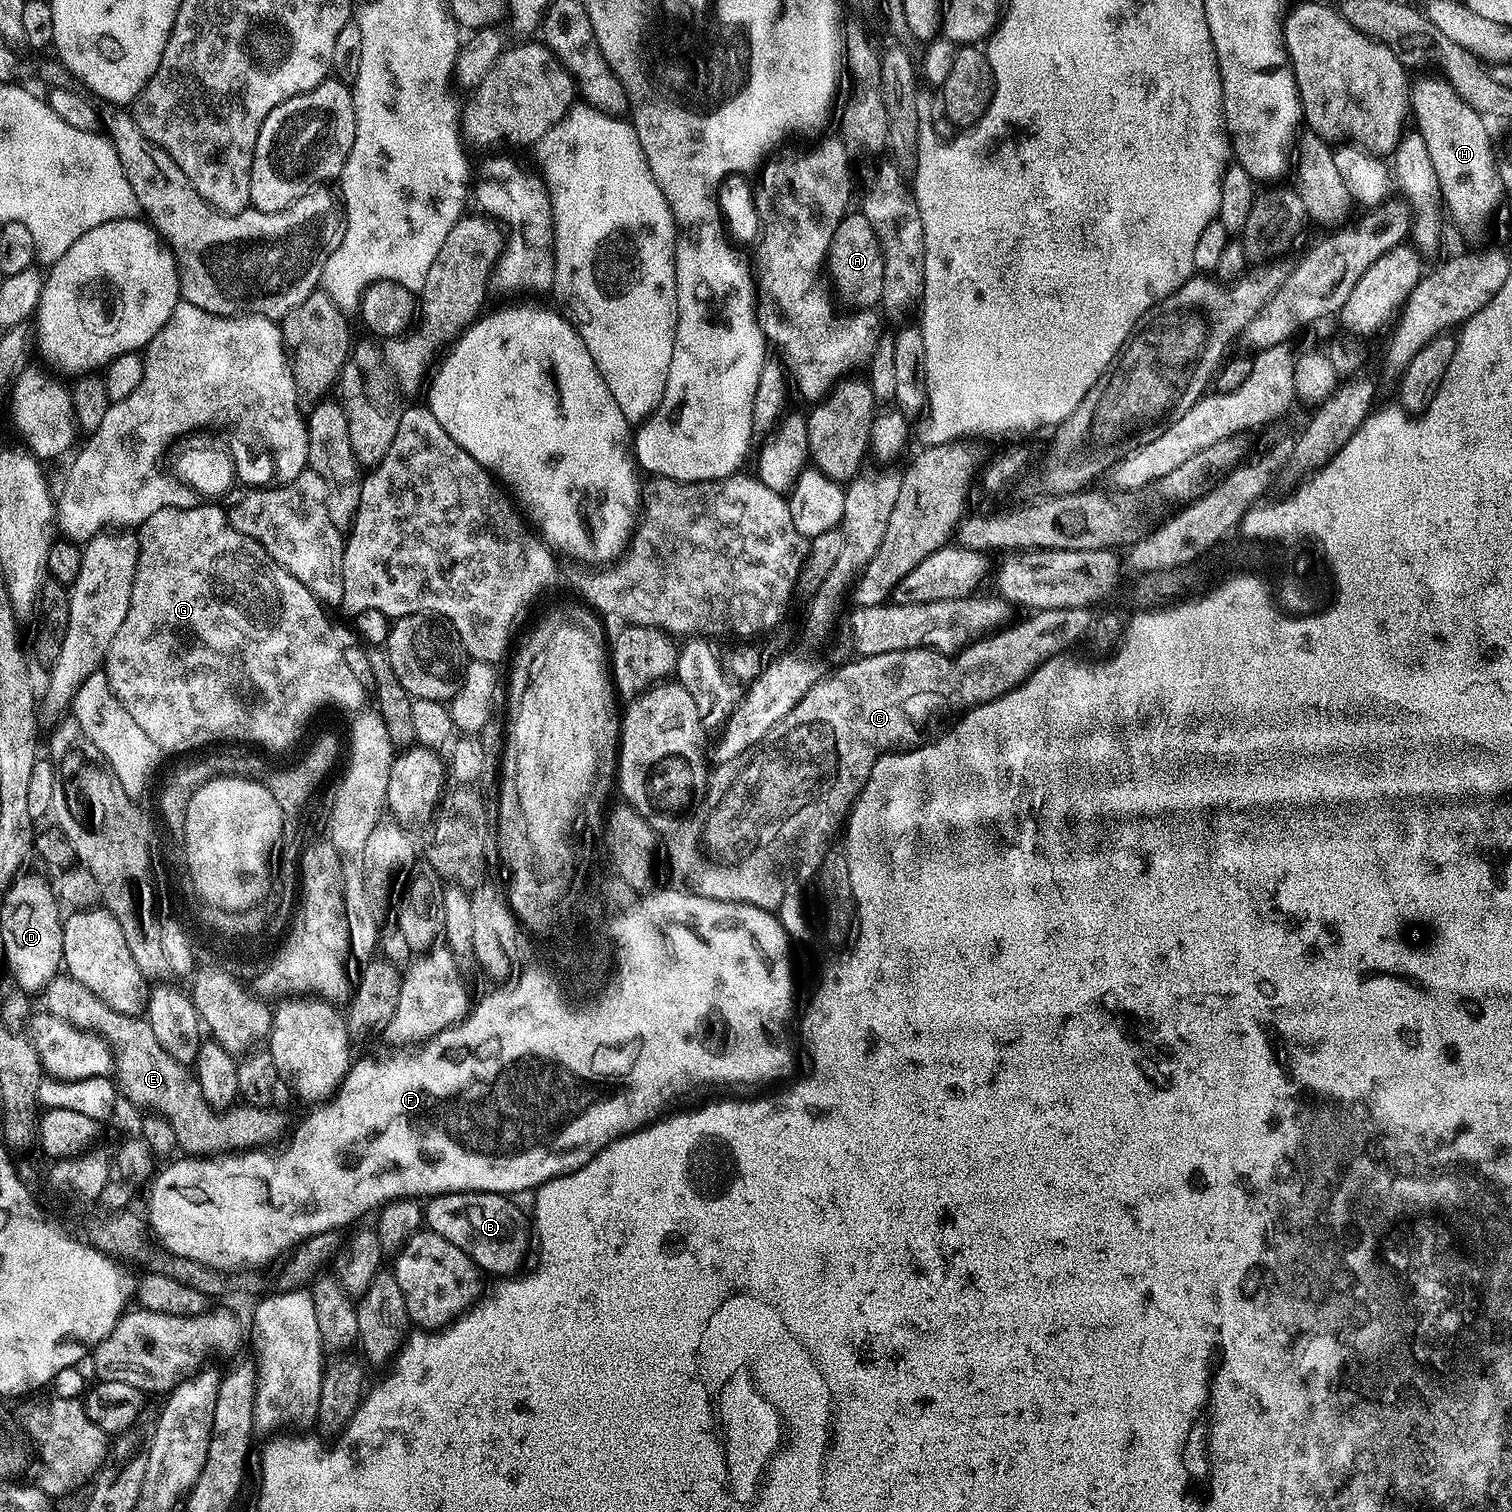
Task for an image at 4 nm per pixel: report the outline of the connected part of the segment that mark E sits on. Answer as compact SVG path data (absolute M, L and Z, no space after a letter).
M61 974L52 979L44 988L42 999L48 1007L46 1010L48 1016L57 1016L60 1020L70 1022L87 1032L96 1032L111 1044L116 1053L118 1077L120 1076L118 1088L123 1099L125 1096L130 1103L144 1108L140 1110L151 1110L159 1116L165 1116L170 1126L174 1126L174 1138L177 1145L181 1149L185 1148L183 1151L187 1155L214 1156L233 1150L260 1150L271 1145L268 1144L271 1140L279 1138L284 1128L284 1116L280 1112L275 1112L275 1107L259 1108L253 1104L237 1102L232 1107L223 1110L212 1108L210 1102L202 1098L202 1090L198 1086L195 1075L190 1071L189 1065L178 1062L170 1053L162 1050L162 1045L158 1042L158 1038L154 1038L154 1030L148 1024L147 1019L130 1014L118 1014L118 1010L106 1006L106 1002L98 998L98 994L93 994L87 986L82 986L82 982L78 982L73 976L67 974Z

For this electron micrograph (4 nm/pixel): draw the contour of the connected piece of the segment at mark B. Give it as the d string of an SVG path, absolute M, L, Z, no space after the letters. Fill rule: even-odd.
M447 1192L431 1197L424 1206L427 1229L458 1246L483 1273L510 1276L519 1271L526 1236L517 1219L520 1214L510 1200L496 1192Z

